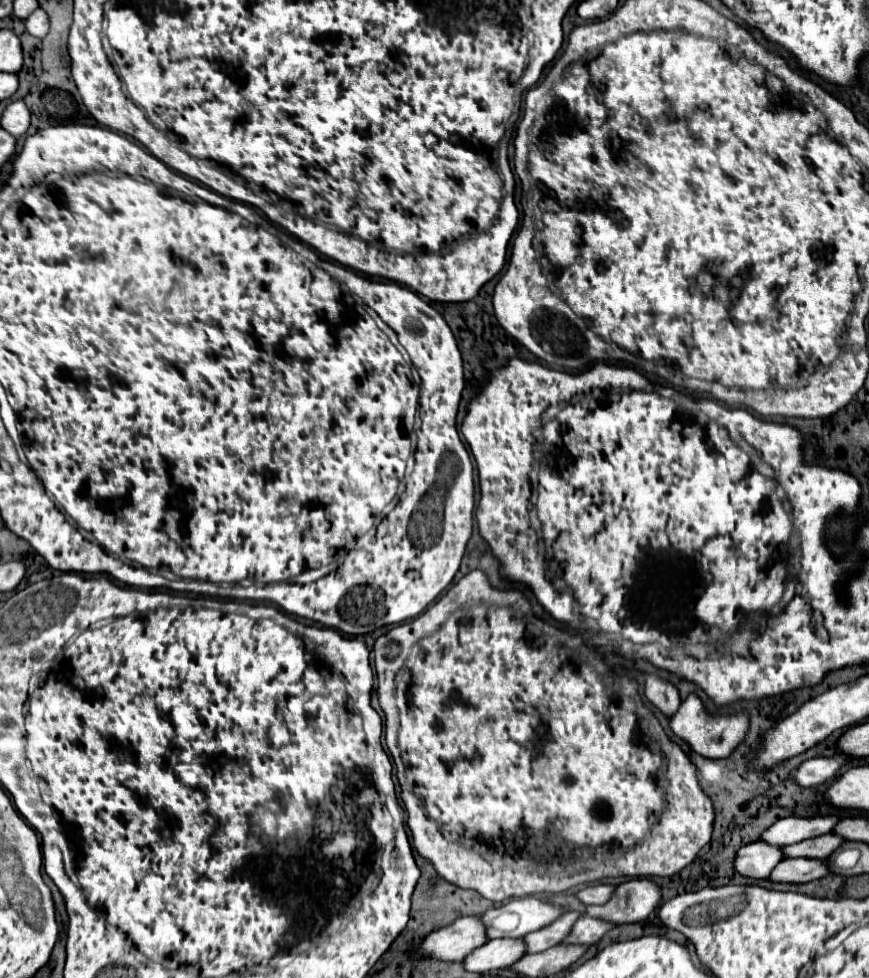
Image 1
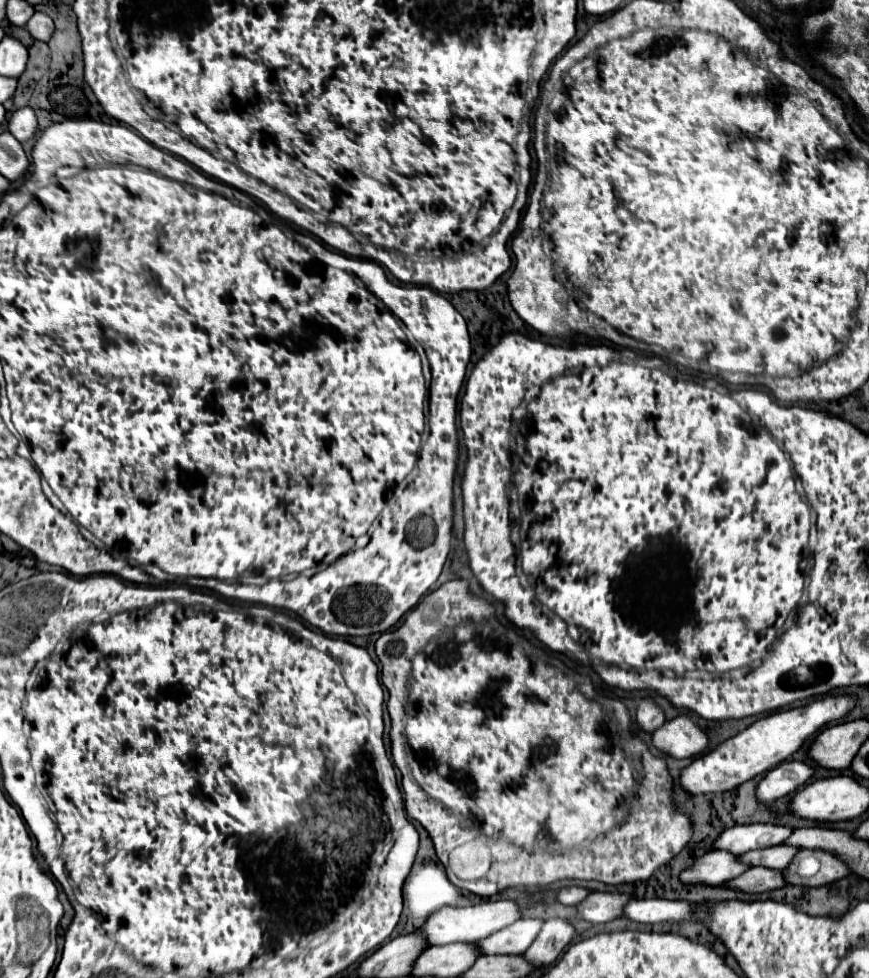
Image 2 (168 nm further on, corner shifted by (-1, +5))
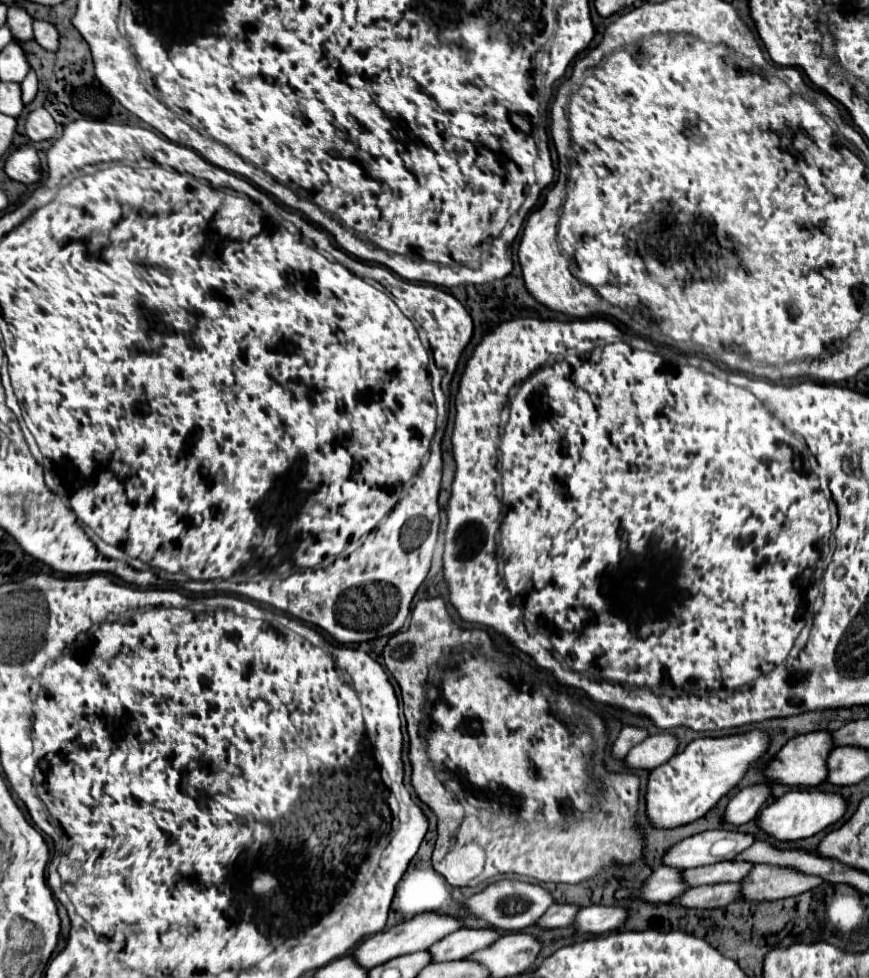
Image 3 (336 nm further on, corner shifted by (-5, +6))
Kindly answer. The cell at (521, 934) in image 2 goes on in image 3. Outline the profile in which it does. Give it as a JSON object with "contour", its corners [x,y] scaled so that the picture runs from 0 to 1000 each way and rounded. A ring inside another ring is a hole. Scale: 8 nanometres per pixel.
{"contour":[[[554,949],[554,951],[528,951],[519,957],[512,957],[512,961],[503,961],[491,969],[496,975],[496,984],[514,984],[514,982],[530,982],[537,975],[558,969],[560,965],[570,963],[577,955],[567,949]]]}

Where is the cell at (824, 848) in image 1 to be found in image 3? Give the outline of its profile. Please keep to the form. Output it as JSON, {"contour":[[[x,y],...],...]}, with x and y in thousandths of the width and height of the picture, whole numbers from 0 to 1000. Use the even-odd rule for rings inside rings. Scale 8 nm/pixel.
{"contour":[[[827,881],[818,885],[807,885],[797,890],[788,890],[784,894],[791,906],[814,906],[814,904],[830,904],[830,902],[850,902],[867,883],[850,883],[850,881]]]}

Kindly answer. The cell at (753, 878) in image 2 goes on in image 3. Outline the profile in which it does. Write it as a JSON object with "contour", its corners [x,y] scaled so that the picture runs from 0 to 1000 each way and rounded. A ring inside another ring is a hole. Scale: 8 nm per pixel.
{"contour":[[[820,904],[820,906],[802,906],[779,916],[772,924],[786,924],[786,928],[832,928],[841,924],[850,916],[850,904]]]}

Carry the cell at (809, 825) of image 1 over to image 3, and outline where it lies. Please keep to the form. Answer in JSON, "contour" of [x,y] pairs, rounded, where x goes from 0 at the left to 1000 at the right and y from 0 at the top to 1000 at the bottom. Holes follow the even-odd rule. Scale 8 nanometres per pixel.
{"contour":[[[832,847],[816,849],[779,861],[763,873],[761,881],[763,885],[774,885],[784,890],[802,888],[811,883],[825,883],[832,879],[841,879],[853,869],[862,867],[867,861],[869,857],[864,853],[841,851]]]}

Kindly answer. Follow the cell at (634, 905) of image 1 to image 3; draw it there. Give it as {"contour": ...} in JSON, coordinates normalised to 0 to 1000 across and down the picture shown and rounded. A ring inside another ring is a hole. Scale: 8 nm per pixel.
{"contour":[[[636,924],[634,928],[629,928],[629,933],[616,941],[616,947],[623,951],[636,951],[636,949],[648,949],[648,947],[657,947],[662,933],[666,928],[657,926],[657,924]]]}

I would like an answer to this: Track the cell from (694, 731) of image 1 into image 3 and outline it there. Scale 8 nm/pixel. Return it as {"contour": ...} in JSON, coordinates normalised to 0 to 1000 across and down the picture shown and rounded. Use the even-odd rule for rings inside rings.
{"contour":[[[754,751],[742,755],[738,761],[726,765],[719,773],[719,785],[728,787],[751,787],[765,781],[779,767],[779,755],[772,751]]]}

